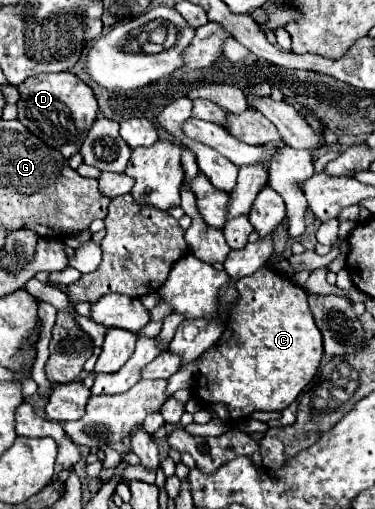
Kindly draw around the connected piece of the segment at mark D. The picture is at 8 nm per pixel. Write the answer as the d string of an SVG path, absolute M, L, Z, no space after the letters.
M72 72L40 74L30 76L18 86L18 120L34 134L40 136L48 146L62 152L64 158L76 154L98 114L98 104L94 92Z

